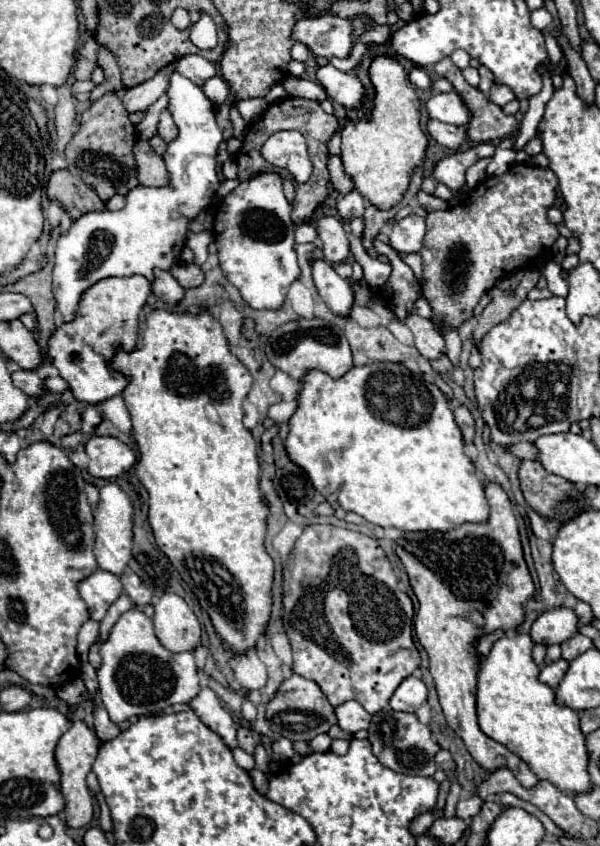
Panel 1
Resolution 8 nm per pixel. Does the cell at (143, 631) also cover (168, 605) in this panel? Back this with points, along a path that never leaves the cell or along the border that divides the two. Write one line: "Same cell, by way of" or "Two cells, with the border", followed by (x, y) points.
Two cells, with the border (153, 618), (156, 637), (166, 649), (169, 649), (172, 653), (193, 652)

